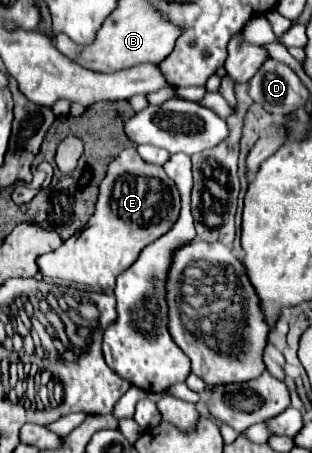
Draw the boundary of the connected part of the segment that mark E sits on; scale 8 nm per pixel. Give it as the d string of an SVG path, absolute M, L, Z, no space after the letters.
M135 147L123 149L107 169L107 175L99 187L95 213L87 225L79 235L63 241L57 251L41 255L37 265L45 277L61 277L89 287L99 287L103 291L113 291L117 275L131 267L149 243L173 227L179 209L179 191L163 167L145 163Z

